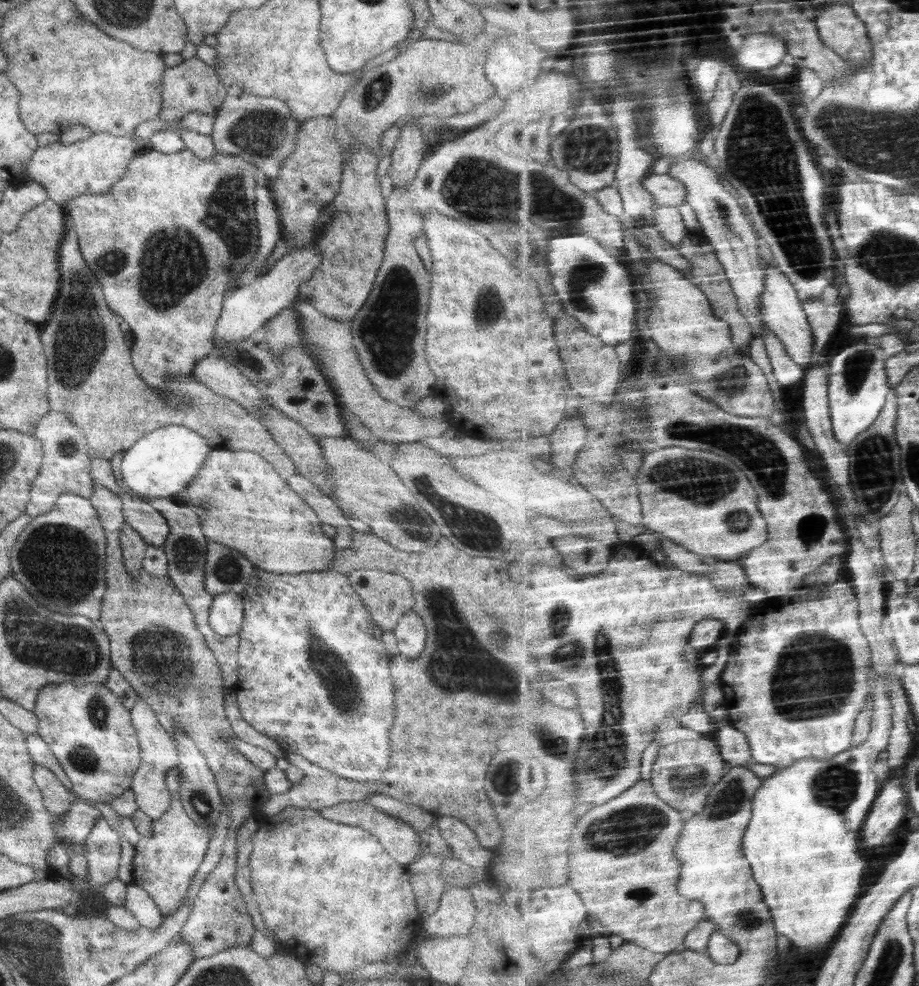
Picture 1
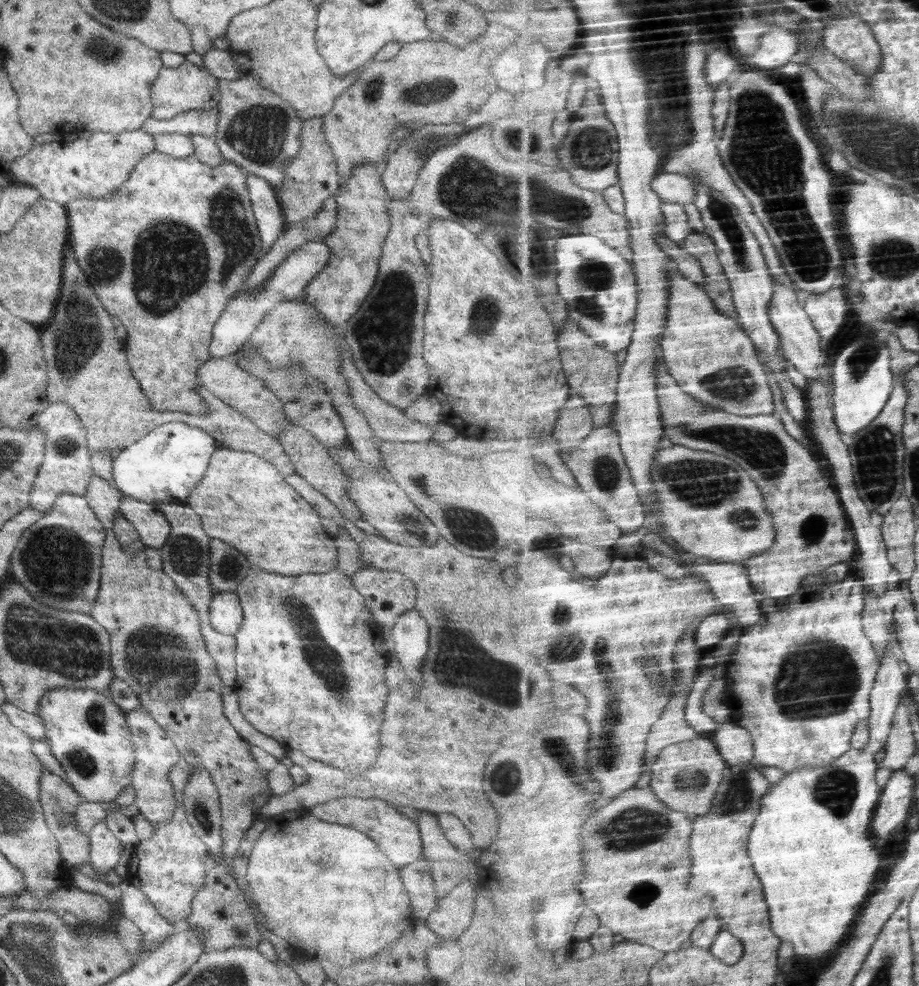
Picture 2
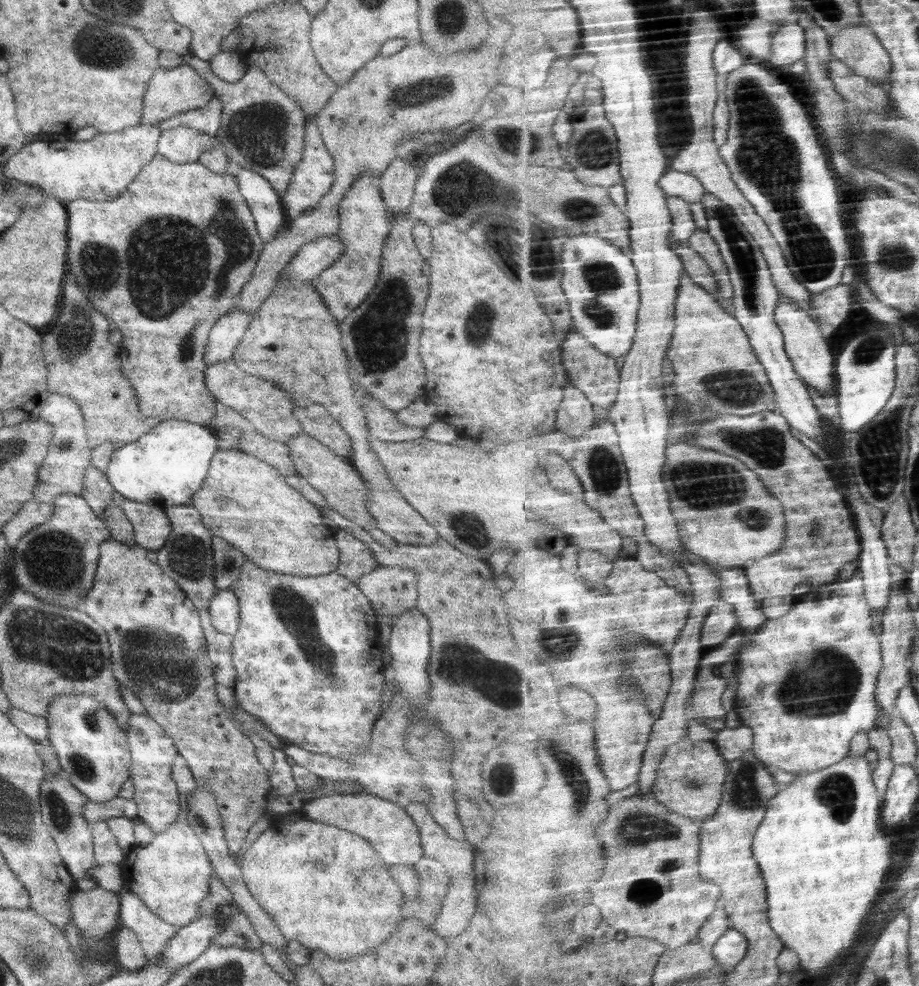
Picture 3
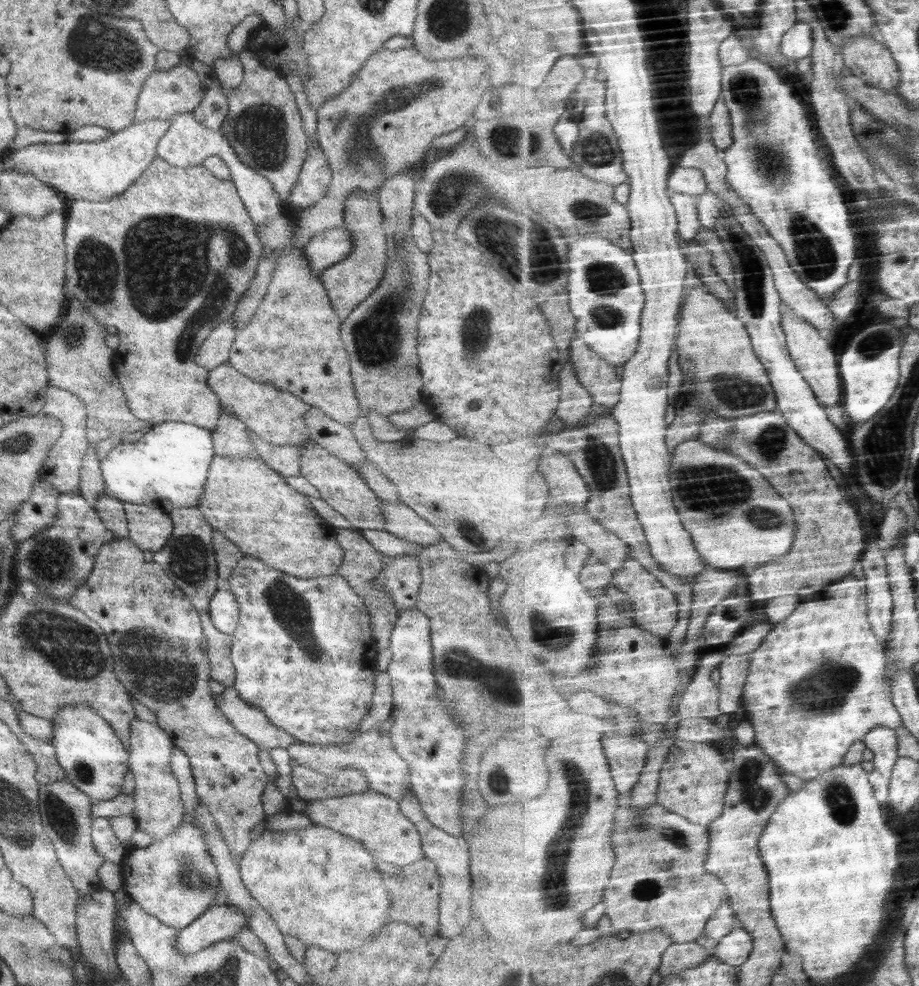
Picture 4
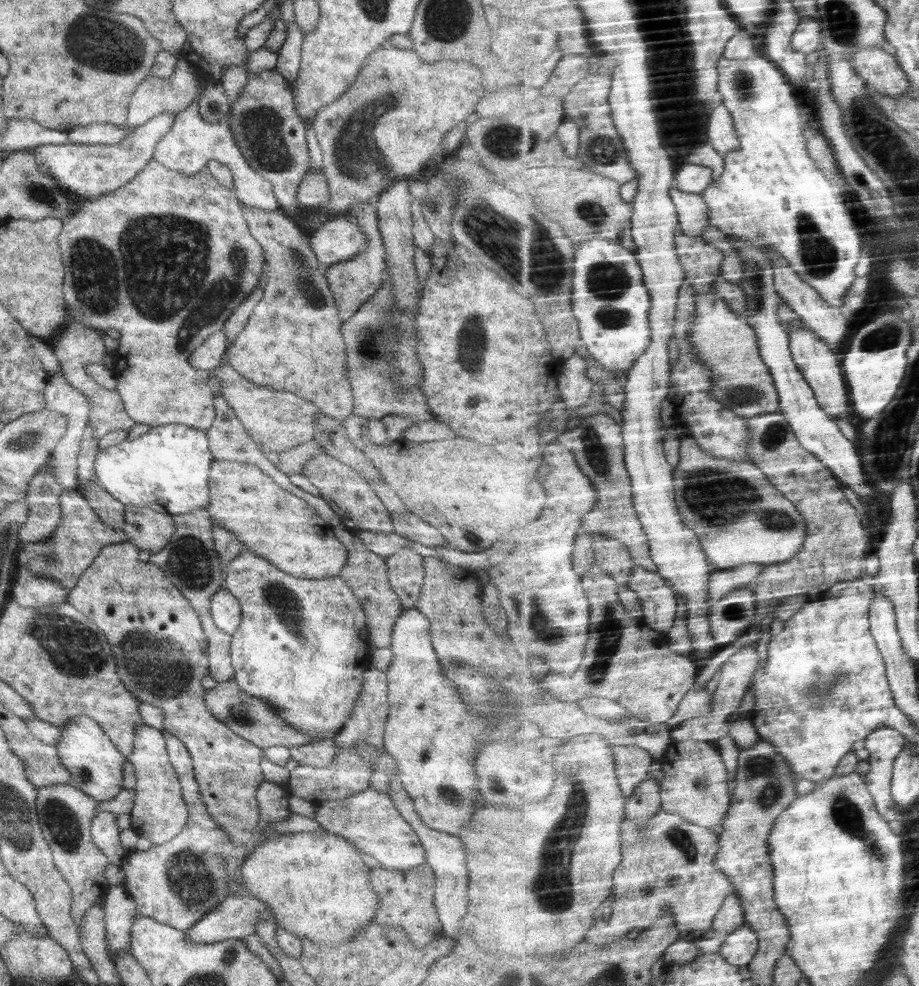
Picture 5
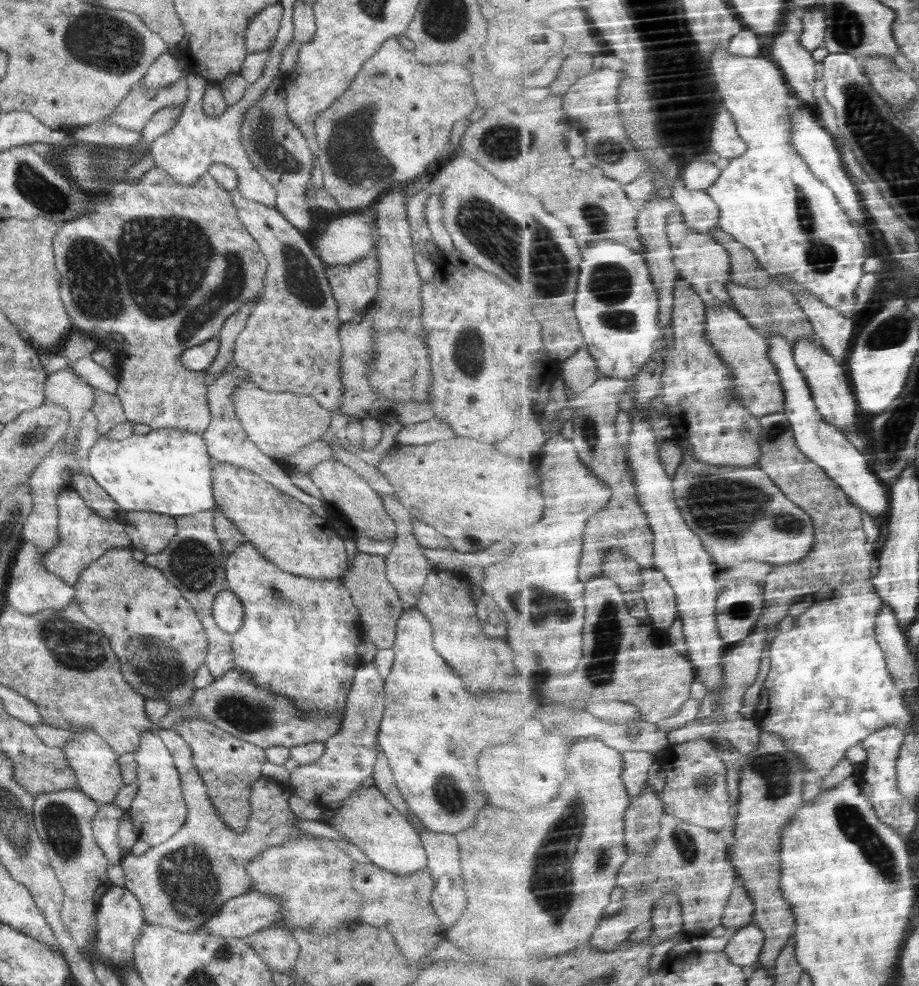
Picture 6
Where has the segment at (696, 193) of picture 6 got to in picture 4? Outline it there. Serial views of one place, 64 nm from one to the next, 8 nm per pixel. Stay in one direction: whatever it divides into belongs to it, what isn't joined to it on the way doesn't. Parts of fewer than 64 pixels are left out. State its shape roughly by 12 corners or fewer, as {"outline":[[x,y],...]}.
{"outline":[[672,192],[679,236],[693,240],[704,228],[700,199]]}

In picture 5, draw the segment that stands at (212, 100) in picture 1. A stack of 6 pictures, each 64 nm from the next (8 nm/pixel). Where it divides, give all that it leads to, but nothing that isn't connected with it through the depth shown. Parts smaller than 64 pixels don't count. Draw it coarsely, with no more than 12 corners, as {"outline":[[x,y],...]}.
{"outline":[[181,57],[175,73],[150,74],[130,99],[125,126],[186,110],[198,78]]}

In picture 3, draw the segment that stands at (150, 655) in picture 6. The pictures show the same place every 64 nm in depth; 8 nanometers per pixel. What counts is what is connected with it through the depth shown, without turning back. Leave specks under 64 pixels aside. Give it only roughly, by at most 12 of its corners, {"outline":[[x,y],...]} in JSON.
{"outline":[[111,536],[78,609],[212,791],[232,855],[269,773],[216,696],[198,610]]}

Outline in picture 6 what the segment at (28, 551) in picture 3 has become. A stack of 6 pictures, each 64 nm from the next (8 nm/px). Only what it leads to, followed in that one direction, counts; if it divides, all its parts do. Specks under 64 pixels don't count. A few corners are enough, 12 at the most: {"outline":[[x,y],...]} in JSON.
{"outline":[[58,493],[58,544],[43,565],[75,586],[106,550],[131,546],[122,520]]}

